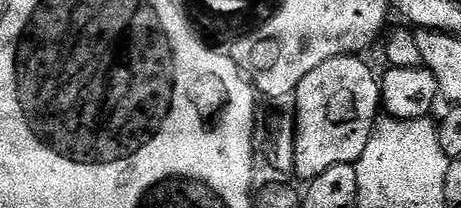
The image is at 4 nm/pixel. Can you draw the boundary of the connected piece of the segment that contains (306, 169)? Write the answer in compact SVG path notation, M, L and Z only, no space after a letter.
M356 55L335 57L310 73L294 94L296 172L309 183L335 164L353 164L366 151L382 113L380 81Z

